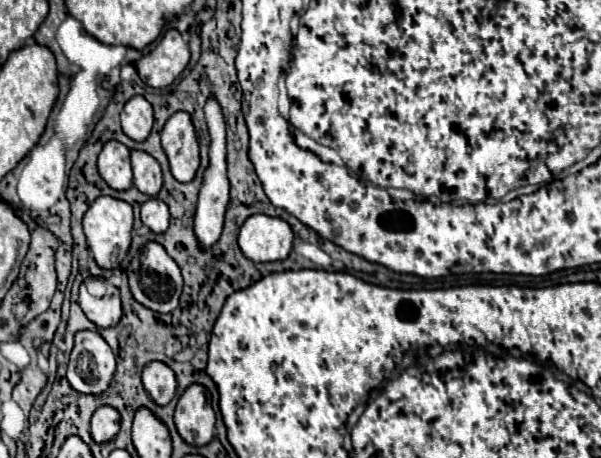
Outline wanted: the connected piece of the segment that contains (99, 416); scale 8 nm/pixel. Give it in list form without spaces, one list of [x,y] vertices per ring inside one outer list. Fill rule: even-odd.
[[[100,406],[92,416],[92,438],[96,442],[112,440],[120,430],[120,414],[112,406]]]

